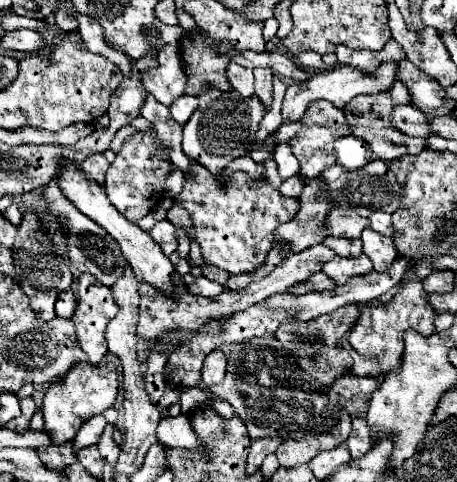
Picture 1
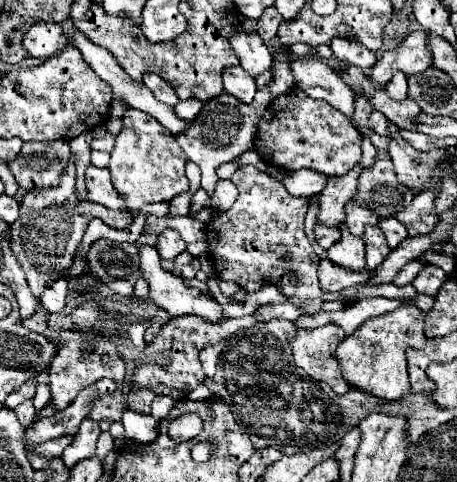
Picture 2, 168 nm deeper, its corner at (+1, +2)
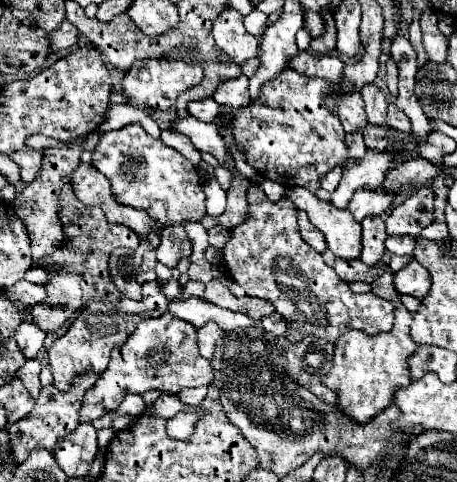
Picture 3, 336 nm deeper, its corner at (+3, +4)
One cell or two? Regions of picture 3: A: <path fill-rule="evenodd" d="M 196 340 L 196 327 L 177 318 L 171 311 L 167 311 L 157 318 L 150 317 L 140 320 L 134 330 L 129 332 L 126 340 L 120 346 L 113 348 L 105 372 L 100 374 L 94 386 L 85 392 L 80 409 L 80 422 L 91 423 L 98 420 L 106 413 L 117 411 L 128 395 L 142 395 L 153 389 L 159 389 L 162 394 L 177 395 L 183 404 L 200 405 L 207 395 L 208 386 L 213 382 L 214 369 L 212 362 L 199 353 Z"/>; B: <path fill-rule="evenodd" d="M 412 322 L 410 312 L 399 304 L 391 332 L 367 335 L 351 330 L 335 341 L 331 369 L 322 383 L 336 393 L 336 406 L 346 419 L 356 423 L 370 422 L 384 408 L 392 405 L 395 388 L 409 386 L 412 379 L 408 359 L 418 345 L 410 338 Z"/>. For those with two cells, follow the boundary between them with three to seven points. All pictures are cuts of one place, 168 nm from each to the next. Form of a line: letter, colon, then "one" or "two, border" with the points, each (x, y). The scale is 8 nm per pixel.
A: two, border (207, 387), (205, 385), (187, 386), (181, 388), (175, 394)
B: one

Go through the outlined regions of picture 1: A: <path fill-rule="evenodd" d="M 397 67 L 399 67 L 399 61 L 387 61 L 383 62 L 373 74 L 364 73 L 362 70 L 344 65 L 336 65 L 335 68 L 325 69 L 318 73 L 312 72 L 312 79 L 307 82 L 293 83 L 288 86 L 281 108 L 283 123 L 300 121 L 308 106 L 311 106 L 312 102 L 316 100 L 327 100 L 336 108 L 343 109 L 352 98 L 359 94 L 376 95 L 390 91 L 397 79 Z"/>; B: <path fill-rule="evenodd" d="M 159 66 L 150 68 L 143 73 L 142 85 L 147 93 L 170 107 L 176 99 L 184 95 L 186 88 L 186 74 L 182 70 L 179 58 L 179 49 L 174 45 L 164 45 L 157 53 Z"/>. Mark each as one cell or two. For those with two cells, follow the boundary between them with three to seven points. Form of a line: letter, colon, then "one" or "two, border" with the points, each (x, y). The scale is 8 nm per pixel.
A: one
B: one

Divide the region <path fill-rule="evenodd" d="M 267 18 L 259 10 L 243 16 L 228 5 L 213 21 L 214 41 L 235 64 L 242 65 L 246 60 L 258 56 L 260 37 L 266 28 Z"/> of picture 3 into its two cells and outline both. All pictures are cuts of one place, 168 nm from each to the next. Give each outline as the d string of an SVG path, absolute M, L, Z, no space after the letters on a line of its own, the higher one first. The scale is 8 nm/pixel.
M230 5L213 21L212 33L218 48L233 59L235 64L258 56L260 39L245 29L244 16Z
M253 10L252 12L249 12L247 16L244 16L244 25L246 31L260 39L263 31L266 28L265 26L267 18L268 16L259 10Z

